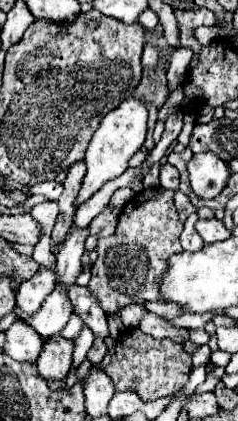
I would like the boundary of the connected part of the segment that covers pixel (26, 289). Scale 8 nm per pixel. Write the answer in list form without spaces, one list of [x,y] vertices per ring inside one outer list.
[[[40,268],[38,274],[34,274],[30,280],[22,282],[20,284],[20,290],[18,290],[18,296],[16,296],[16,302],[18,306],[26,312],[26,314],[34,314],[40,310],[44,298],[52,292],[56,284],[56,276],[54,272],[46,270],[46,268]]]

